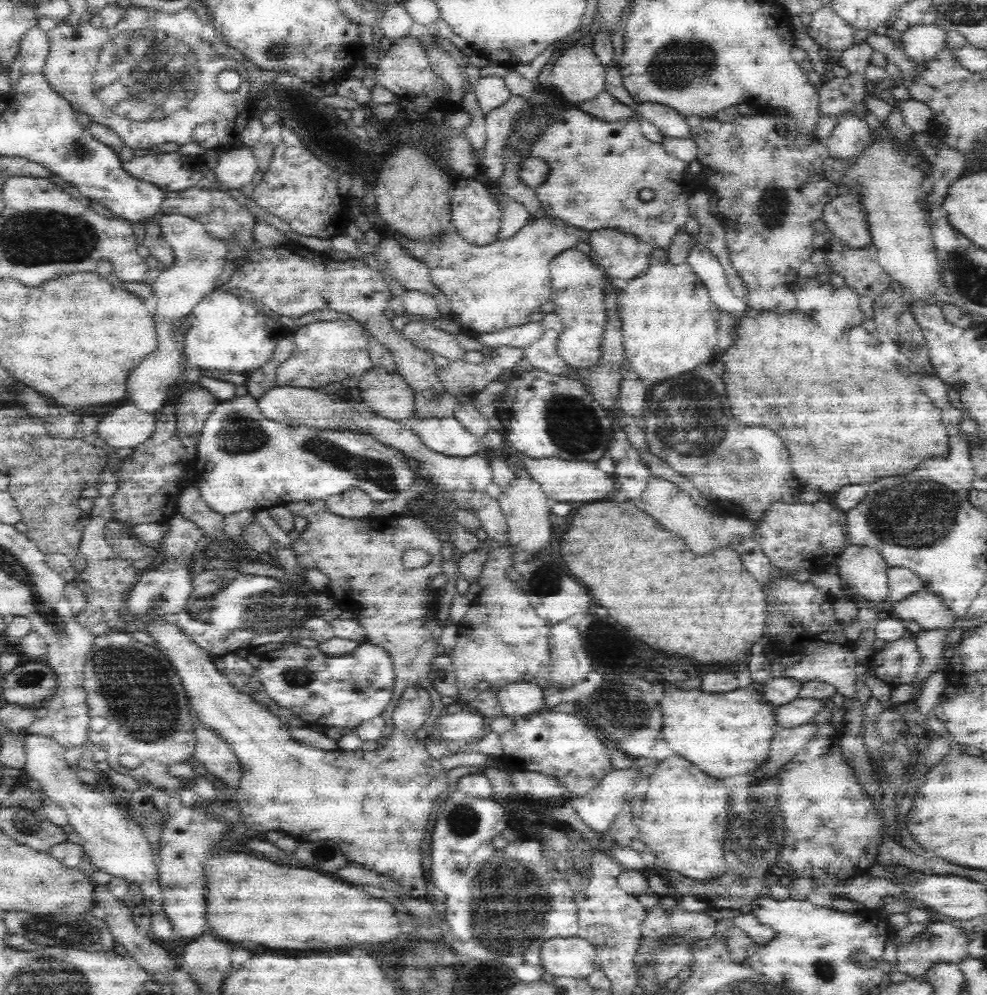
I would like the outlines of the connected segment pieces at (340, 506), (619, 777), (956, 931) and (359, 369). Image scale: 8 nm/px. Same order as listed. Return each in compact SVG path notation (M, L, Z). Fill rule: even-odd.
M352 488L346 492L330 496L325 500L326 508L336 516L346 519L361 519L372 515L374 501L366 491Z
M612 769L584 796L571 800L578 818L598 837L609 836L620 805L630 790L632 774Z
M942 921L928 923L911 942L897 948L899 972L921 979L931 964L935 962L946 961L957 964L964 955L968 955L968 933L968 930L962 926L954 926L954 924Z
M354 319L317 321L292 328L294 347L290 357L278 366L276 386L324 389L339 385L351 375L361 377L373 366L363 330L361 324Z

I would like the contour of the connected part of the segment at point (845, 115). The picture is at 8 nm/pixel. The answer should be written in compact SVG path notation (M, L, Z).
M842 112L834 116L836 124L826 141L829 156L833 158L850 158L870 142L870 126L864 116L857 112Z

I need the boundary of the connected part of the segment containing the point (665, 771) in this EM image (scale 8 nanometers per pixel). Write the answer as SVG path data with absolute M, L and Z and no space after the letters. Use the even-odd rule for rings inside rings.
M676 753L661 760L649 777L649 787L643 800L643 812L636 819L639 838L648 846L651 858L661 860L662 868L672 869L700 884L714 881L726 870L725 848L730 788L726 778L714 778L702 772L694 763Z

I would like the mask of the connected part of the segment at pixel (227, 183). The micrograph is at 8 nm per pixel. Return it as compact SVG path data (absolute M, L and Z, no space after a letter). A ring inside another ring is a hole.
M247 147L227 149L217 159L214 166L214 184L224 191L239 190L255 183L260 174L255 157Z

